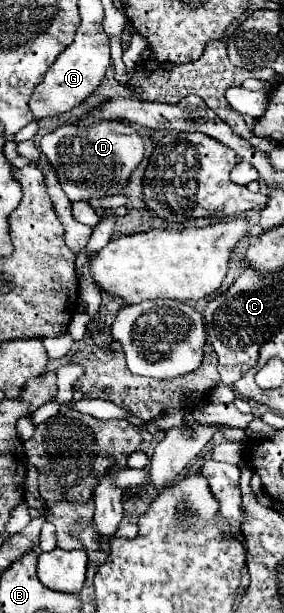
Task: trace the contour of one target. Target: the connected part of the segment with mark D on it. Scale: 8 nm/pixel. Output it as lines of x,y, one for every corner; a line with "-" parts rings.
105,120
91,126
61,126
45,134
39,148
57,172
61,188
69,200
121,194
145,152
143,138
129,124
119,120

